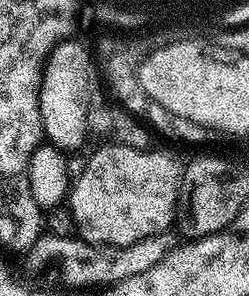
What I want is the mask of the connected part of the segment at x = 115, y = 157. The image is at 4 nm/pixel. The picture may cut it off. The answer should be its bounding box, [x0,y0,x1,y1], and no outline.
[66,144,182,246]

